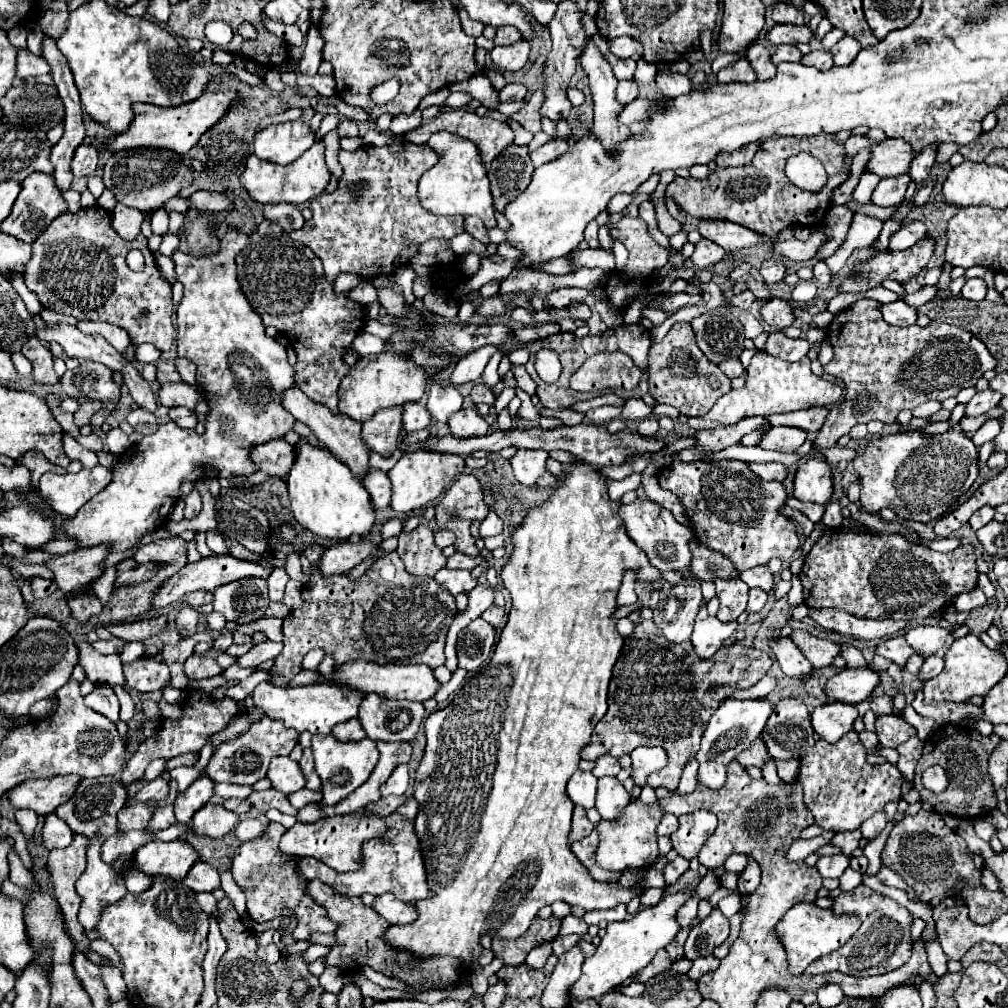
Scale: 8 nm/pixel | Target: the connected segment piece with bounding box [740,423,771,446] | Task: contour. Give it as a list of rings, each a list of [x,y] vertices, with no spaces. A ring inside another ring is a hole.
[[[767,423],[766,425],[763,425],[758,431],[753,431],[752,433],[748,433],[742,437],[742,441],[740,441],[740,444],[744,446],[757,446],[760,443],[760,437],[762,436],[762,433],[764,431],[767,431],[771,425]]]

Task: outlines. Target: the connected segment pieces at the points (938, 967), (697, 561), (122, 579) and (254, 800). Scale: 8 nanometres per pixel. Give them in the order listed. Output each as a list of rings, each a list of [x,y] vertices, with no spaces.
[[[932,941],[928,947],[926,947],[928,963],[934,972],[934,975],[946,975],[948,973],[947,962],[948,958],[942,951],[940,943],[938,941]]]
[[[696,539],[690,541],[692,549],[692,561],[690,561],[690,573],[698,577],[700,581],[714,581],[714,579],[728,579],[738,577],[740,573],[734,569],[732,561],[728,561],[724,555],[710,551],[708,547],[700,545]]]
[[[124,559],[124,561],[120,561],[116,565],[116,581],[114,581],[114,587],[118,587],[118,585],[128,587],[128,585],[144,583],[144,581],[152,579],[154,571],[158,571],[158,567],[154,567],[154,563],[140,565],[134,559]]]
[[[266,789],[266,791],[252,791],[252,795],[248,797],[248,801],[252,803],[254,809],[258,811],[268,811],[268,809],[278,809],[282,813],[288,815],[296,815],[296,809],[290,805],[290,801],[286,799],[286,795],[282,791],[276,789]]]

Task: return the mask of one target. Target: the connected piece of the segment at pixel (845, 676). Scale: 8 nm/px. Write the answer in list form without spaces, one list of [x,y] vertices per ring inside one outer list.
[[[842,669],[826,683],[826,695],[830,701],[844,701],[844,703],[860,703],[872,695],[878,687],[880,675],[866,669]]]

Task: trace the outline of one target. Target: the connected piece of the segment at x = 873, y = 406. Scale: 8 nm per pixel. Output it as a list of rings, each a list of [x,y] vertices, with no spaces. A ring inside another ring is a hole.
[[[860,299],[850,307],[846,307],[844,311],[836,313],[832,323],[826,329],[826,337],[834,347],[834,359],[824,369],[826,373],[834,373],[840,379],[840,383],[844,385],[844,399],[848,401],[836,405],[826,417],[822,431],[818,431],[818,437],[814,439],[814,447],[818,449],[834,447],[836,441],[842,435],[848,435],[856,423],[868,423],[872,419],[878,419],[890,425],[896,423],[896,415],[902,409],[912,411],[914,407],[930,399],[944,401],[948,397],[956,397],[960,389],[974,387],[978,377],[982,377],[984,371],[996,367],[996,359],[990,355],[988,347],[976,335],[964,331],[962,327],[938,323],[938,321],[932,321],[928,327],[920,327],[920,325],[894,327],[882,319],[880,307],[882,303],[878,301]]]

